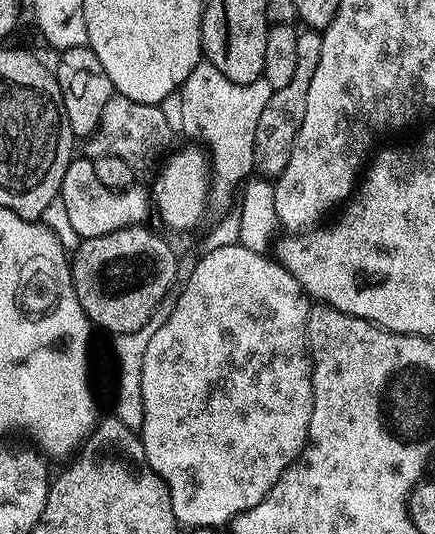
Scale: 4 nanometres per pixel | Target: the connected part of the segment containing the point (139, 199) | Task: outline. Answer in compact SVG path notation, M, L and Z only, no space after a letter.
M75 158L67 166L67 174L63 174L61 183L61 195L63 207L67 209L67 215L75 234L79 234L82 240L90 240L99 234L109 234L119 228L141 226L149 214L151 216L151 197L145 188L134 186L123 192L112 192L109 188L95 178L93 160L88 158Z

